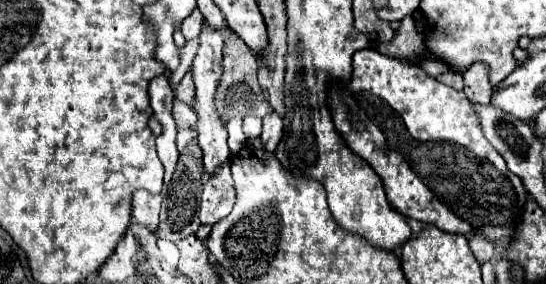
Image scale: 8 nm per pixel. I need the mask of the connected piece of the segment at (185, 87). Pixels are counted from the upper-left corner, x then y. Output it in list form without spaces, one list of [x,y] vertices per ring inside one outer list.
[[[188,69],[184,79],[180,81],[180,85],[176,87],[176,95],[178,95],[178,99],[182,103],[192,107],[192,101],[196,99],[196,87],[194,87],[194,79],[192,79],[192,69]]]

